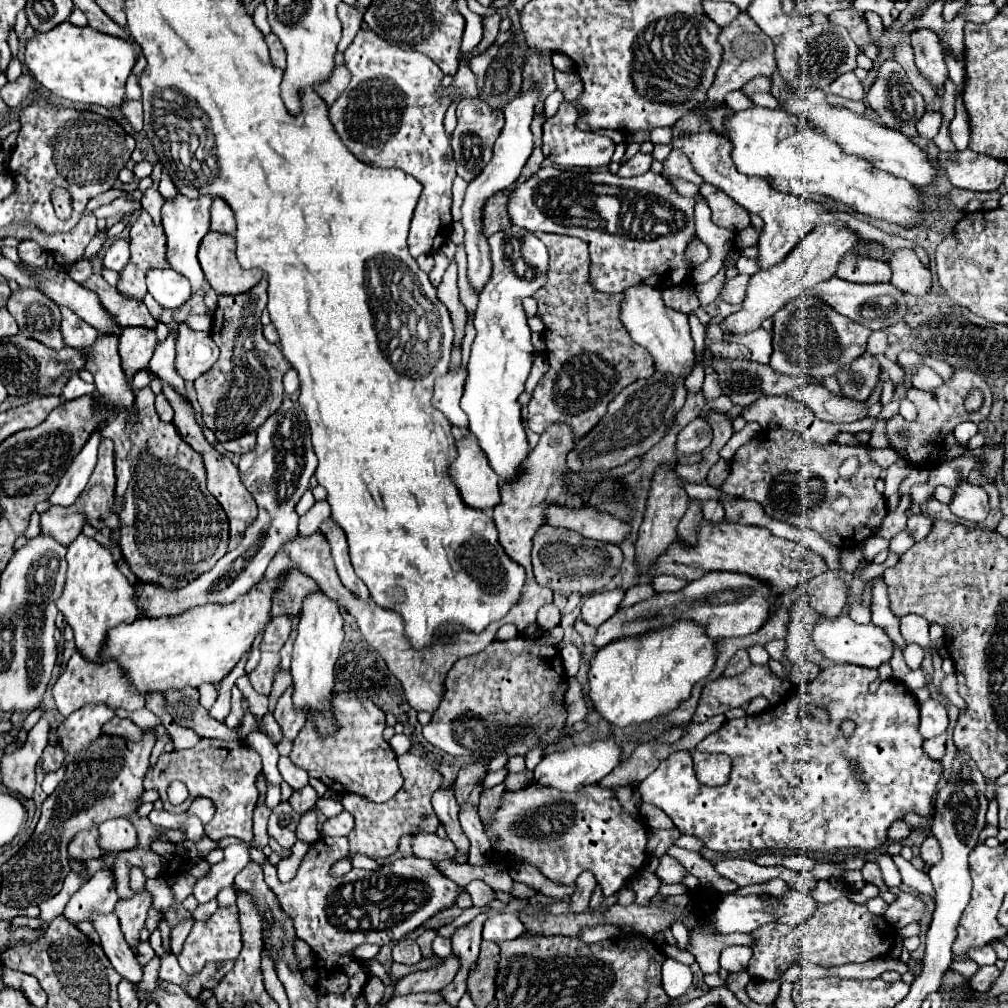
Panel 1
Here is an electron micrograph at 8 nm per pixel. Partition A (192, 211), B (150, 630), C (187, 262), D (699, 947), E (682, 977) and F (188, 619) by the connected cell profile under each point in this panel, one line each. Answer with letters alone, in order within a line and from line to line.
A C
B F
D
E

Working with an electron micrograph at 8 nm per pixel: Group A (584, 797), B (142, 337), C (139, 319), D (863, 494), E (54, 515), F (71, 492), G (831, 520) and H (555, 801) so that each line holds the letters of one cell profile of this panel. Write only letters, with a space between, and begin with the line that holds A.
A H
B
C
D G
E
F

